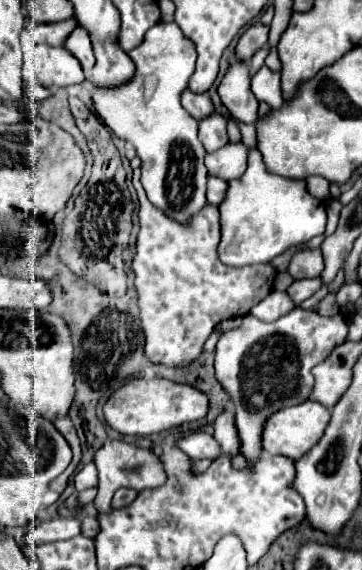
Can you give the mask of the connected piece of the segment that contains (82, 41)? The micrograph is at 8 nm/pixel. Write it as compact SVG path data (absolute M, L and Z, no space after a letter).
M78 26L74 32L70 32L70 36L64 42L64 48L78 58L84 72L92 70L94 54L92 54L92 44L90 44L90 34L82 26Z

